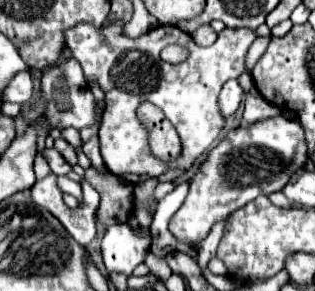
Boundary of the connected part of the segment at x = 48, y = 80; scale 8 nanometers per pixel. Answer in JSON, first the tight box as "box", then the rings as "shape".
{"box":[42,59,96,129],"shape":[[[68,59],[62,65],[54,65],[54,67],[46,69],[44,75],[42,75],[42,93],[44,93],[44,99],[46,99],[44,115],[46,115],[52,129],[54,127],[70,127],[70,125],[76,127],[76,129],[82,129],[82,127],[94,125],[96,99],[90,93],[90,87],[84,79],[82,67],[76,59]]]}

